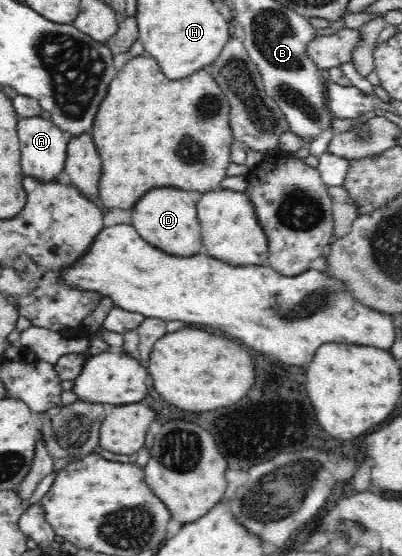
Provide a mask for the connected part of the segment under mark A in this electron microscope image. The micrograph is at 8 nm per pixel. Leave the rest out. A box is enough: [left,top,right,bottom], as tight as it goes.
[16,116,69,182]

